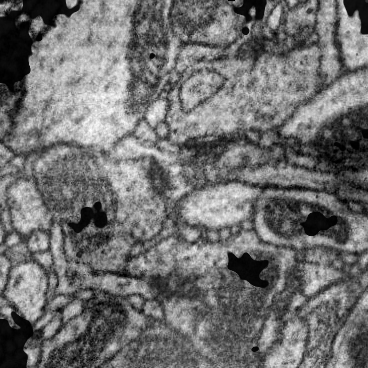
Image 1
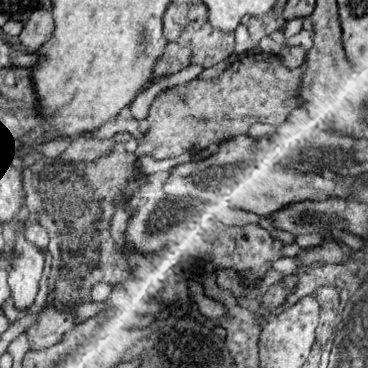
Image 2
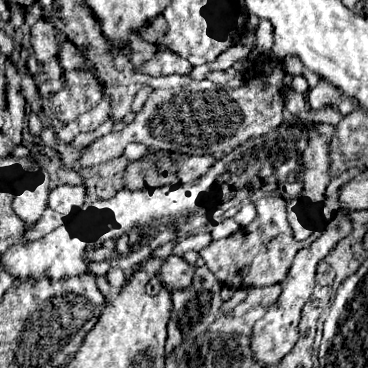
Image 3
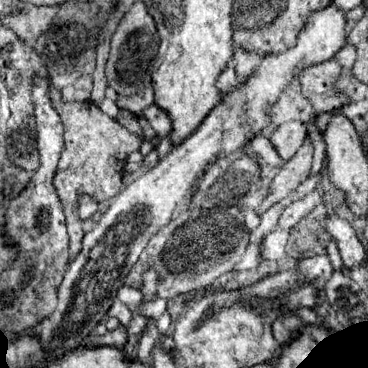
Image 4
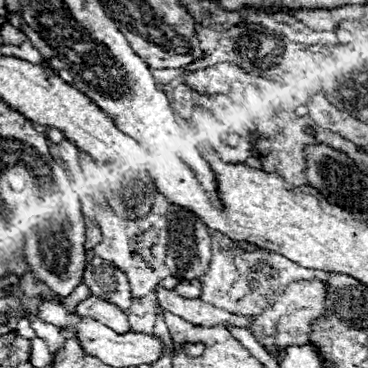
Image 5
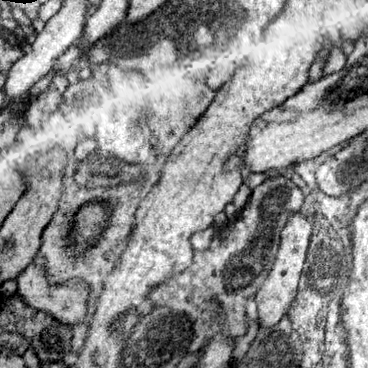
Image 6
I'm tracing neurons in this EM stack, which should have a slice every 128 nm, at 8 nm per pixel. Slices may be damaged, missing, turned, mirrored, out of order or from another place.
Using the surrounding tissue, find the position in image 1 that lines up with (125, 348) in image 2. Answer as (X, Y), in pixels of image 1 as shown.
(121, 355)

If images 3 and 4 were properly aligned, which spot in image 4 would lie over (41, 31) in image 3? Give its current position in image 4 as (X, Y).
(367, 273)

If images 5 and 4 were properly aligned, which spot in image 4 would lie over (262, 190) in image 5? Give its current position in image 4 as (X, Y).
(174, 114)

